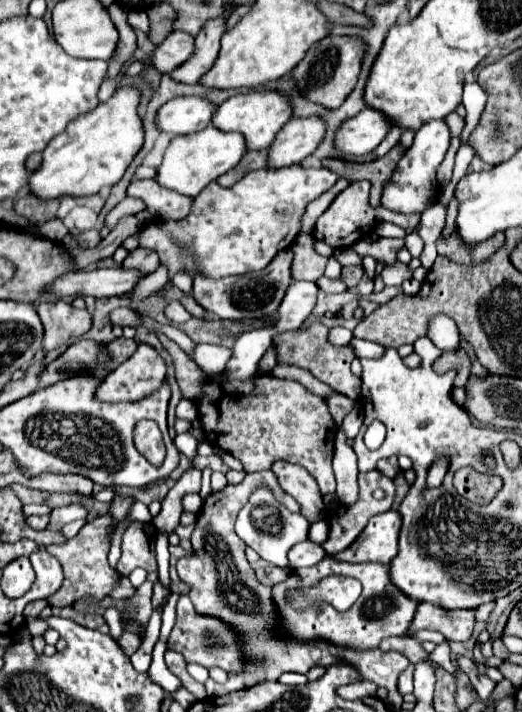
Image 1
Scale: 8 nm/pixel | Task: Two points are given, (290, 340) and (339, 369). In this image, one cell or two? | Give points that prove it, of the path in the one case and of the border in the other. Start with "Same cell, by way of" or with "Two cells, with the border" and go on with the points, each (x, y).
Same cell, by way of (313, 357)

